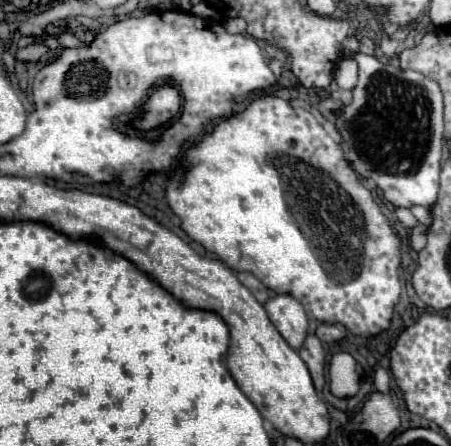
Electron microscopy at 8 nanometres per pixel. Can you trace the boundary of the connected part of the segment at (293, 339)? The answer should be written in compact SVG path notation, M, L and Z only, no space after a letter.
M281 294L281 296L269 298L265 302L265 310L273 326L287 340L287 344L293 350L299 350L303 346L303 340L309 328L309 320L303 306L297 300L293 300L293 296Z

